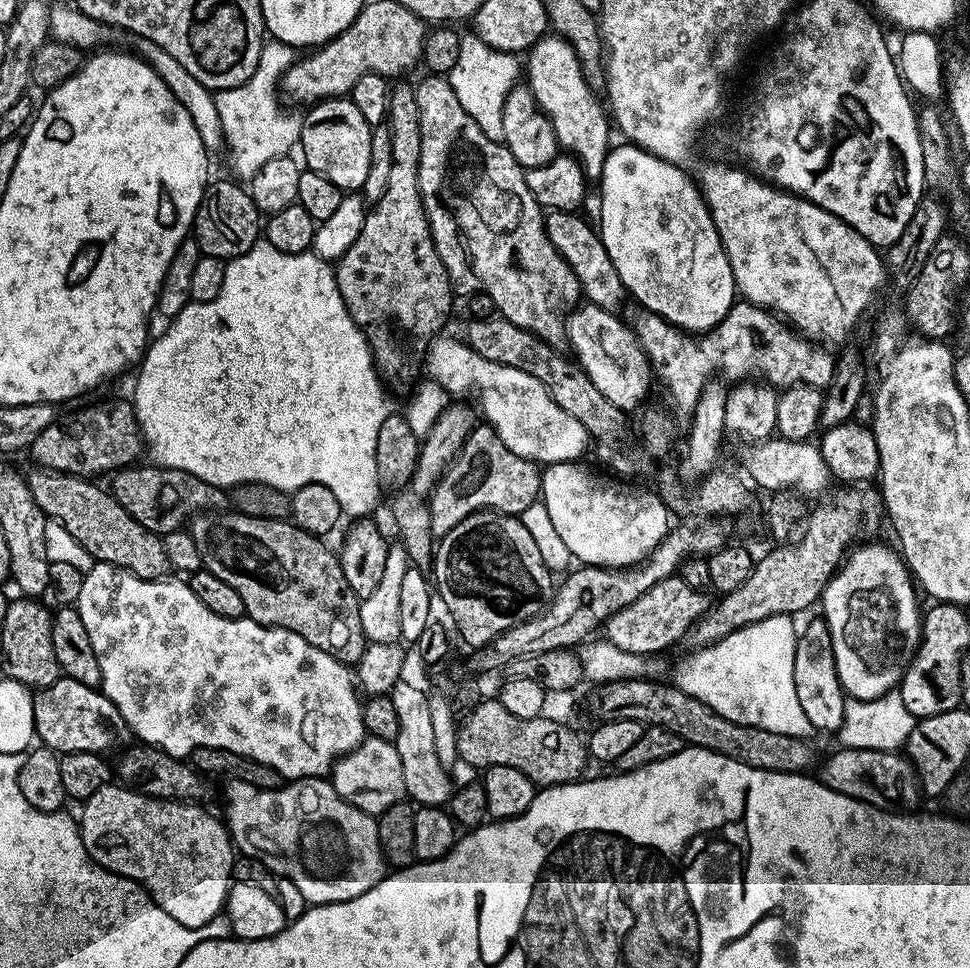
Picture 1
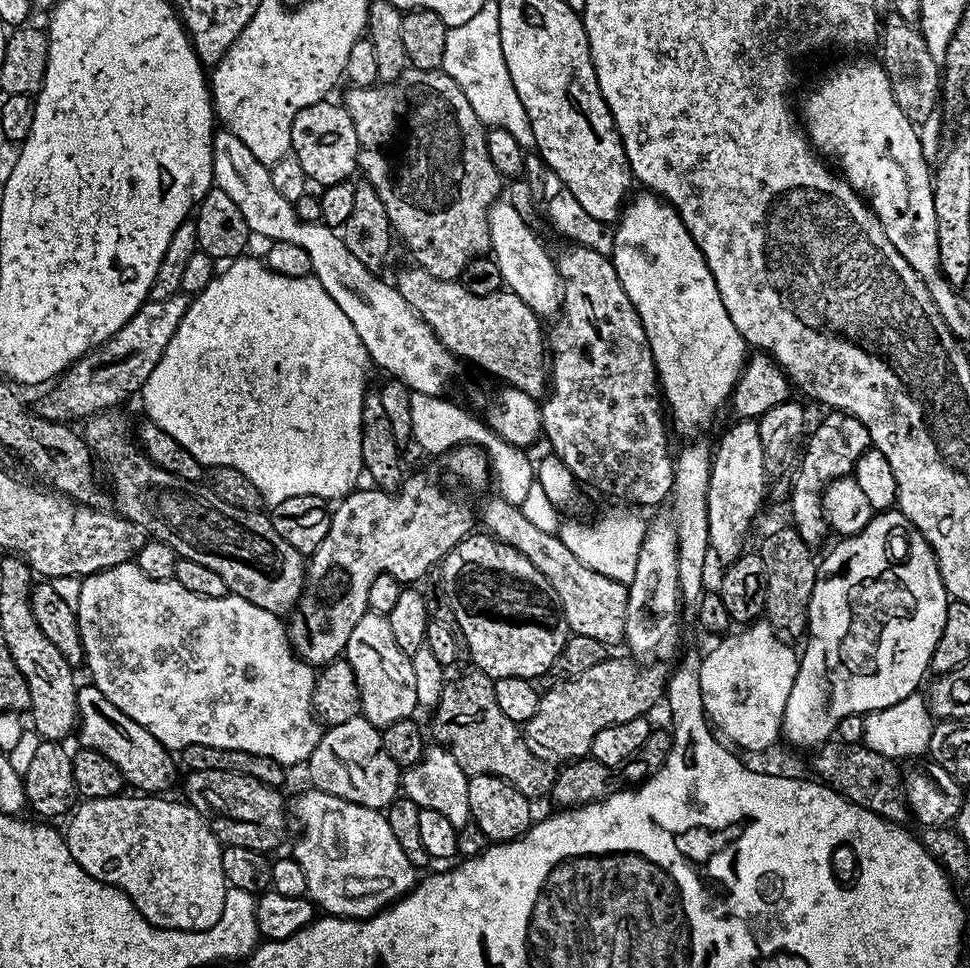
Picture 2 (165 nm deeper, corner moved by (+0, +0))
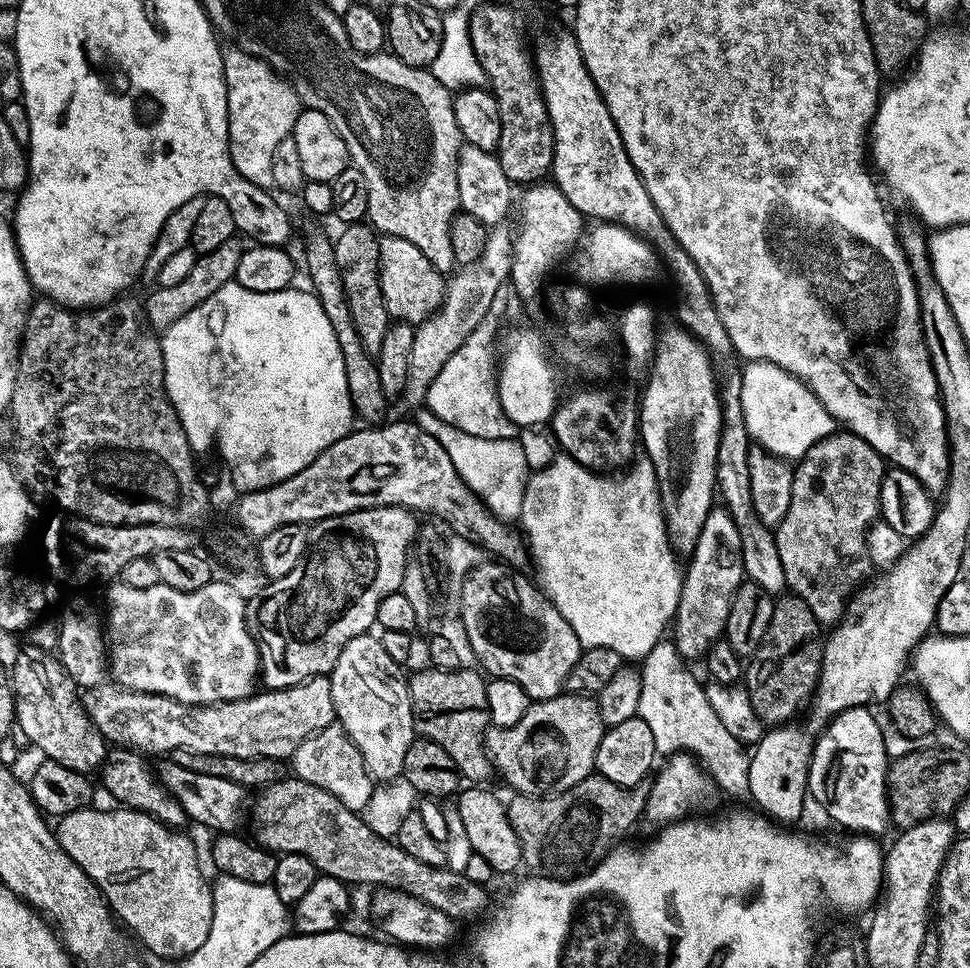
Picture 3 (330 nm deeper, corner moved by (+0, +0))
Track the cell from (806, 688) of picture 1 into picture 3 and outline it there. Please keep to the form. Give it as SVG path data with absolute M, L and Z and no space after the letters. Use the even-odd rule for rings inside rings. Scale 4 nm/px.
M867 707L847 708L825 723L812 745L812 761L808 767L808 790L811 799L824 807L824 812L836 824L841 824L852 834L867 834L879 837L879 832L890 828L888 769L890 758L884 745L885 729L880 728Z

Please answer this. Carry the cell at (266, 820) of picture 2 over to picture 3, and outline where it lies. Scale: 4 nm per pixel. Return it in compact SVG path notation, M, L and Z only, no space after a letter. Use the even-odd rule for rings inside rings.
M285 778L279 780L278 782L274 782L273 784L267 784L265 788L259 789L259 791L255 793L255 796L256 801L254 801L253 804L251 801L250 804L250 824L252 820L252 832L254 835L256 835L256 837L254 837L255 843L263 849L268 849L269 852L273 852L275 854L283 854L286 852L289 852L290 854L302 854L306 858L310 858L310 862L314 862L317 873L338 878L349 886L355 886L355 884L376 884L372 886L379 886L384 890L405 892L414 898L418 898L426 906L434 906L434 910L442 910L442 914L446 914L451 918L451 920L455 920L457 922L463 922L463 920L470 919L471 916L478 915L479 912L482 911L483 908L488 904L489 889L485 887L485 885L470 882L470 878L466 878L463 871L456 869L455 872L455 870L452 869L455 867L445 866L439 868L438 866L426 866L426 862L418 862L418 858L413 858L411 854L406 854L406 850L402 850L391 839L380 837L373 830L370 830L370 828L366 826L366 822L363 821L363 818L360 814L351 812L350 809L346 807L346 805L344 805L342 802L338 802L338 798L334 798L334 794L330 794L326 790L322 790L322 786L314 786L305 780Z

